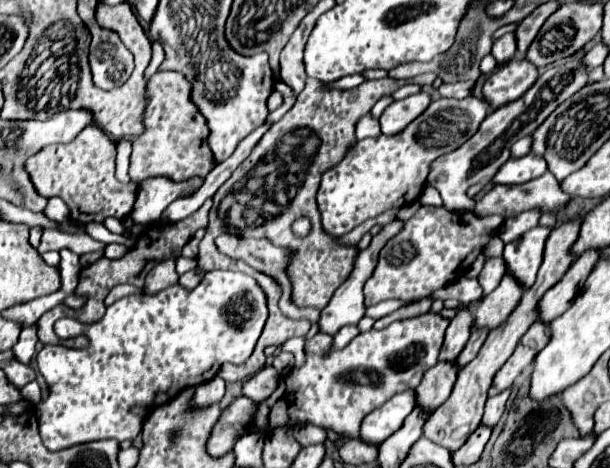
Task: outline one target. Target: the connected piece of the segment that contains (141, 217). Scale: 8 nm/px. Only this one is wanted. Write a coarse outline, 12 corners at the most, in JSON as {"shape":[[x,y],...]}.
{"shape":[[145,179],[131,211],[135,223],[151,223],[169,203],[201,187],[201,179],[175,183]]}

